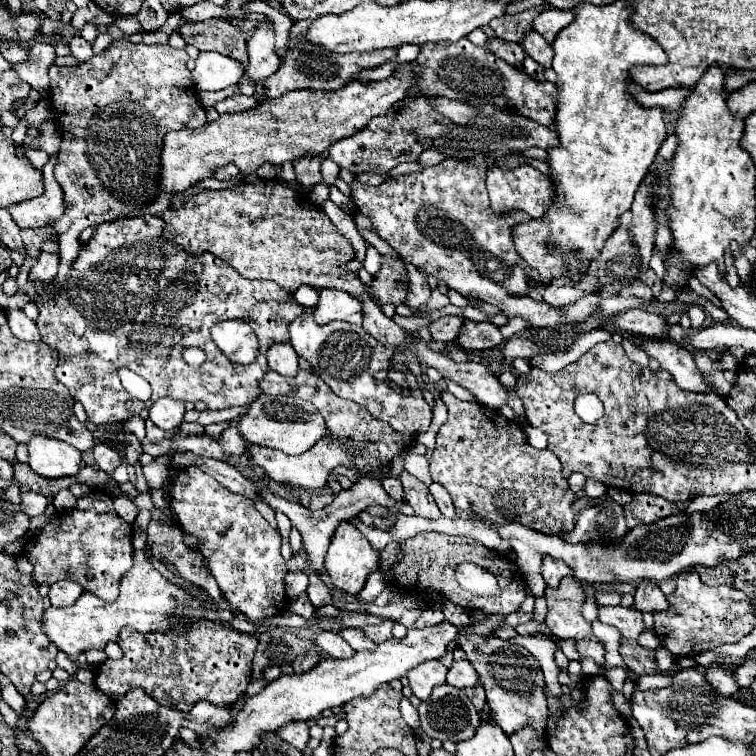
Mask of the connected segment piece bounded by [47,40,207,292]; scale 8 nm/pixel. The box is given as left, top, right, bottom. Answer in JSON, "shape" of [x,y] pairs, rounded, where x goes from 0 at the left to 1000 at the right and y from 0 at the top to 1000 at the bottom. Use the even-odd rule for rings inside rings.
{"shape":[[[152,53],[136,71],[131,74],[123,74],[118,77],[115,82],[110,82],[107,87],[75,87],[70,85],[65,90],[65,103],[67,103],[67,119],[65,119],[65,132],[73,143],[73,148],[78,153],[73,153],[73,164],[81,169],[81,201],[78,201],[78,214],[73,220],[73,235],[75,241],[83,246],[83,254],[89,257],[89,283],[78,291],[78,294],[70,294],[70,302],[78,307],[78,360],[75,365],[70,368],[70,373],[62,378],[65,384],[70,386],[81,386],[89,376],[89,365],[94,362],[94,354],[97,354],[97,347],[104,336],[104,310],[107,304],[112,304],[115,299],[131,299],[136,294],[149,294],[155,288],[168,288],[173,286],[176,278],[192,278],[210,257],[213,251],[213,243],[210,243],[210,233],[213,233],[213,193],[216,193],[216,183],[218,177],[226,173],[237,173],[242,169],[258,171],[269,164],[274,164],[274,148],[266,138],[261,138],[261,130],[258,130],[258,116],[255,116],[255,108],[253,108],[253,98],[245,87],[245,82],[250,79],[250,74],[245,71],[245,66],[231,66],[226,63],[224,58],[205,58],[205,61],[192,61],[192,58],[176,58],[171,53]]]}

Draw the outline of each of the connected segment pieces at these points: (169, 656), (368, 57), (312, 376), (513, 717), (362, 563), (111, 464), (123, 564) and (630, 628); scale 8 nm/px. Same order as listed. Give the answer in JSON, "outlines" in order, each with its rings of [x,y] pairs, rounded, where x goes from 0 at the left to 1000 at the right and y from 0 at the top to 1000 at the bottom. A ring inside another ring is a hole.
{"outlines":[[[[269,820],[242,839],[242,844],[231,844],[231,839],[184,839],[168,831],[157,839],[155,852],[163,860],[163,870],[139,873],[123,884],[126,907],[134,915],[157,926],[171,913],[189,910],[210,931],[247,942],[263,926],[302,934],[312,930],[332,902],[332,876],[340,844],[306,833],[284,820]]],[[[393,26],[382,42],[382,58],[380,58],[380,69],[377,69],[377,79],[372,82],[369,93],[364,98],[358,98],[356,103],[348,103],[340,108],[340,124],[353,127],[353,130],[369,130],[377,119],[448,119],[454,114],[459,114],[470,98],[475,98],[478,93],[491,93],[496,87],[504,87],[515,79],[522,79],[525,74],[525,63],[507,63],[507,66],[491,66],[491,69],[480,69],[480,71],[438,71],[435,66],[427,66],[427,61],[417,61],[414,56],[403,53],[403,45],[409,42],[409,34],[414,32],[414,26]]],[[[396,487],[393,497],[374,497],[374,495],[366,495],[361,489],[353,489],[348,503],[343,505],[343,511],[351,521],[388,521],[393,526],[403,526],[403,529],[414,532],[417,540],[430,553],[430,563],[435,569],[435,574],[430,579],[425,579],[422,585],[417,585],[414,593],[409,593],[406,598],[393,601],[393,603],[382,603],[382,601],[374,601],[369,595],[358,595],[358,593],[351,593],[351,590],[332,590],[329,603],[335,606],[335,611],[340,616],[345,616],[366,638],[380,638],[385,643],[396,643],[396,646],[403,646],[403,648],[425,648],[433,640],[433,630],[446,616],[464,619],[472,627],[472,632],[480,630],[475,624],[475,619],[470,616],[470,601],[464,601],[459,595],[462,587],[470,587],[472,593],[485,593],[488,587],[496,587],[496,593],[501,598],[501,608],[507,614],[517,614],[517,608],[525,601],[541,595],[549,585],[549,577],[530,574],[530,571],[520,569],[517,563],[512,563],[509,558],[491,553],[491,548],[485,542],[475,540],[470,532],[448,526],[440,516],[435,516],[435,511],[417,492]]],[[[586,794],[578,802],[586,807],[591,823],[607,828],[607,854],[634,892],[634,899],[644,918],[644,934],[652,955],[657,955],[671,974],[681,966],[689,966],[692,960],[705,960],[713,971],[718,971],[724,955],[724,918],[713,873],[687,852],[673,854],[673,849],[663,844],[619,841],[616,831],[623,825],[623,820],[618,807],[612,807],[610,802],[597,802],[597,796]]],[[[448,690],[430,735],[430,751],[446,778],[475,786],[485,759],[501,751],[501,738],[464,690]]],[[[128,587],[123,593],[123,603],[126,603],[126,611],[131,614],[131,619],[142,627],[149,627],[149,622],[160,614],[160,606],[157,606],[157,598],[144,593],[142,587]]],[[[123,648],[115,656],[102,659],[102,669],[94,677],[70,683],[67,690],[54,701],[54,706],[38,720],[36,738],[46,749],[44,765],[49,772],[70,772],[78,767],[97,767],[110,775],[110,780],[128,786],[134,794],[147,796],[157,788],[157,767],[160,762],[176,749],[173,733],[176,733],[176,696],[165,690],[149,672],[149,656],[139,648]]],[[[798,802],[792,804],[792,823],[813,828],[824,844],[835,844],[835,847],[843,847],[843,841],[853,833],[851,815],[843,804]]]]}

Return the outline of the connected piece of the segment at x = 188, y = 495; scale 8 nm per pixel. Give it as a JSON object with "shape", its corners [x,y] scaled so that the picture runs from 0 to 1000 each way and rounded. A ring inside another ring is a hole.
{"shape":[[[247,616],[226,640],[224,672],[239,701],[263,714],[263,728],[276,741],[276,754],[306,802],[327,812],[332,823],[353,820],[380,802],[380,749],[372,735],[372,709],[343,680],[335,661],[308,653],[266,619]]]}

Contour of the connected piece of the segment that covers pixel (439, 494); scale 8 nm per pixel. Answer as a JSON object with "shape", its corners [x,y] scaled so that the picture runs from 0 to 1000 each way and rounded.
{"shape":[[[573,638],[573,640],[567,643],[567,648],[570,648],[570,656],[575,659],[583,680],[586,680],[589,685],[599,685],[599,683],[602,683],[602,669],[599,669],[599,664],[597,664],[594,651],[591,651],[581,638]]]}

